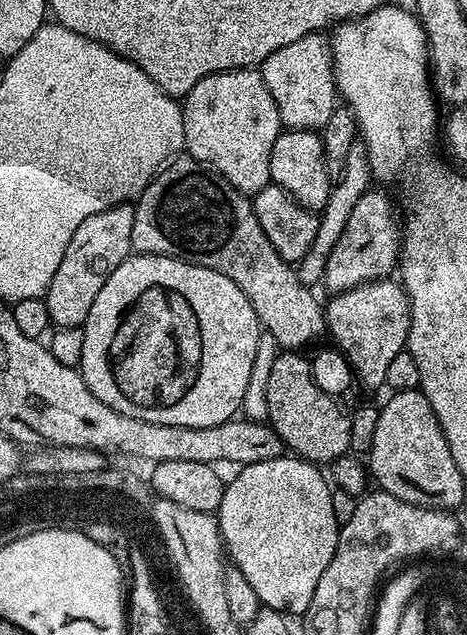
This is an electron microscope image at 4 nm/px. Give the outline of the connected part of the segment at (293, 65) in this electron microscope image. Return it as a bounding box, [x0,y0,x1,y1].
[261,34,337,130]

